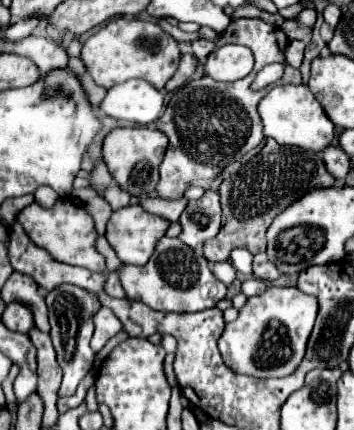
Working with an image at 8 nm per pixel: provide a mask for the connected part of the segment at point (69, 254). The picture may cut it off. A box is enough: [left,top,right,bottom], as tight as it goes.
[16,197,106,271]

